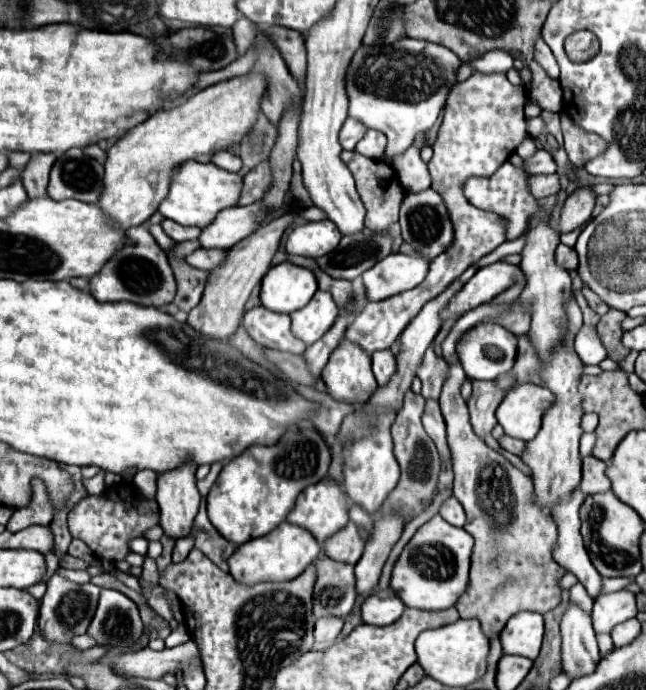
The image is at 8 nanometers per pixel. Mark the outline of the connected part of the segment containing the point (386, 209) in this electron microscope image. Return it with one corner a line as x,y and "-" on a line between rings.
354,153
352,161
348,163
348,169
352,171
352,175
356,179
358,195
366,207
366,227
376,233
388,233
390,225
394,225
398,221
400,203
404,201
404,195
406,195
406,189
400,185
396,171
386,161
370,159
360,153

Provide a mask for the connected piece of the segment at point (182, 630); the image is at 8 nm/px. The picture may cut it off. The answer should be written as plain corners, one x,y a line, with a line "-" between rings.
182,622
178,623
178,627
166,637
166,647
176,647
178,643
186,643
190,639
190,633
188,634
188,628
183,625

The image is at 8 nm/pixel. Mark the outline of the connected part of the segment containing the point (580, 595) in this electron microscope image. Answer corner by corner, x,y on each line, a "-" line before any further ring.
576,583
574,587
570,587
570,599
578,603
582,609
590,611
590,595
586,595
586,589
582,587
582,583

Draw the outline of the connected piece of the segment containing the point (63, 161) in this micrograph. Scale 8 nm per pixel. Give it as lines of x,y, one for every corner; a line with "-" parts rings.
60,157
50,171
48,195
56,201
78,199
84,203
96,203
102,193
102,177
104,177
104,167
96,159

